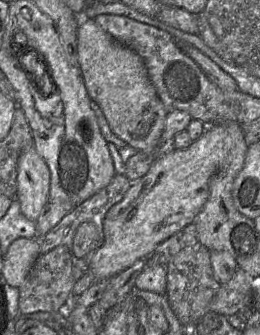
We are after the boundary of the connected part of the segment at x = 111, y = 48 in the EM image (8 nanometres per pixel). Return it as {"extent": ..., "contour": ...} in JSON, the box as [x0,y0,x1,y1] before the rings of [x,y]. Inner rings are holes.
{"extent":[77,19,168,152],"contour":[[[94,19],[82,20],[77,31],[78,65],[88,94],[102,109],[112,132],[137,151],[151,152],[164,132],[168,111],[153,86],[143,59],[132,49],[116,42]]]}

